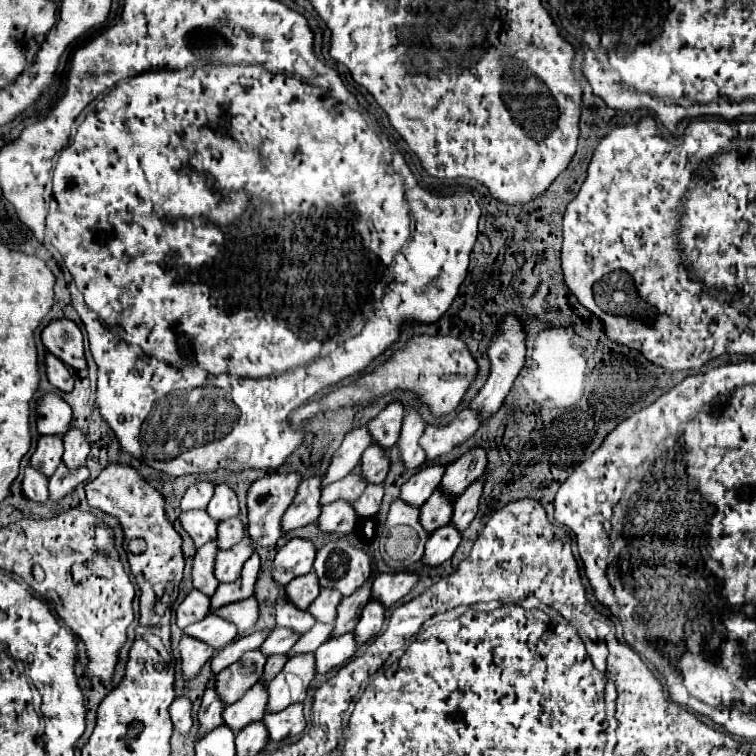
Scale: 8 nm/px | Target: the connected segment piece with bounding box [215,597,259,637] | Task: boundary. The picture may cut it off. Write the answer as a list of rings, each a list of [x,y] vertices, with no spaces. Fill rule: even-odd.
[[[249,597],[249,599],[239,601],[239,603],[225,605],[225,607],[221,607],[221,609],[215,611],[215,613],[217,613],[221,619],[231,621],[231,623],[237,627],[237,637],[243,637],[243,635],[249,633],[249,631],[253,629],[253,625],[257,623],[259,607],[257,607],[255,597]]]

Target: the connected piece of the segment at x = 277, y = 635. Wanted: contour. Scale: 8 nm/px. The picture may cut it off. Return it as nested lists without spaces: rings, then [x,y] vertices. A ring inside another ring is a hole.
[[[275,627],[275,631],[269,633],[269,637],[263,641],[263,645],[259,647],[259,651],[263,651],[265,657],[271,657],[271,655],[285,655],[293,645],[295,641],[299,639],[299,635],[295,635],[293,631],[287,631],[283,627]]]

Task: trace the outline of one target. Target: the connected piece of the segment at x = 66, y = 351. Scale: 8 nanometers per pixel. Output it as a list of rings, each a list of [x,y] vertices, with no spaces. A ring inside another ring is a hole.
[[[69,319],[51,321],[43,333],[41,341],[49,353],[61,359],[65,365],[73,369],[85,369],[85,351],[83,351],[83,333]]]

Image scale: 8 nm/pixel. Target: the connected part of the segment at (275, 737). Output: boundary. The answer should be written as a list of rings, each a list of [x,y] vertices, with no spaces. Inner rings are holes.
[[[291,705],[281,713],[275,715],[267,715],[263,719],[267,731],[269,731],[269,739],[271,741],[283,741],[289,737],[299,735],[305,729],[305,717],[303,717],[303,705]]]

